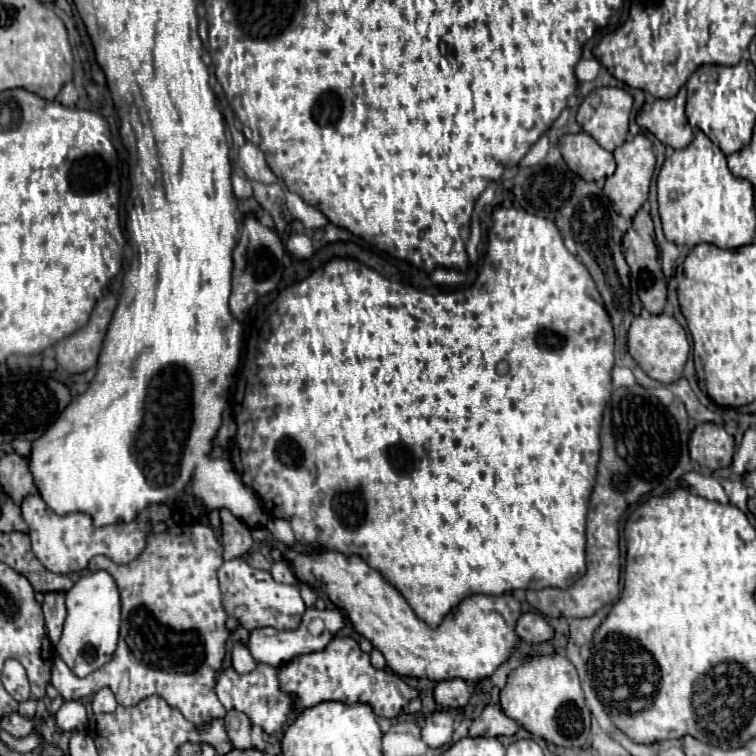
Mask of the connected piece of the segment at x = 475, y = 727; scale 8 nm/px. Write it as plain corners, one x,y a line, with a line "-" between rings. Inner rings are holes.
488,705
484,707
482,715
472,723
468,735
470,737
482,737
482,735
516,735
522,729
520,723
510,719
498,705

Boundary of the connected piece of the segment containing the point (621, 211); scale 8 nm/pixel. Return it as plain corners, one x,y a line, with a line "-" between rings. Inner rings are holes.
638,133
636,137
628,139
624,145
620,145
614,151
614,159
616,159
616,171
612,177
606,179
604,195
608,195
608,199
612,201
612,209
618,215
622,215
626,221
630,221
636,215
636,211
642,207
642,203
648,199
650,181
652,181
654,167
656,167
652,141
648,137
644,137
642,133

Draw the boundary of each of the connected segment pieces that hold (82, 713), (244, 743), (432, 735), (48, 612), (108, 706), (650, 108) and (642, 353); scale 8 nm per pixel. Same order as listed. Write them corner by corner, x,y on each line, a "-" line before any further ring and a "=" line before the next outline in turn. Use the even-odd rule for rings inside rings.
70,701
62,703
62,707
56,713
56,725
62,731
82,731
86,725
86,709
82,703
=
230,709
224,717
226,721
226,731
228,731
228,737
232,741
232,745
240,751
248,751
252,749
252,737
250,737
250,731
252,731
252,723
250,719
236,711
236,709
=
436,711
430,717
426,717
426,723
422,727
422,741
436,749
446,745
452,739
454,731
454,719
448,711
=
46,593
42,601
42,611
46,619
46,631
52,641
52,645
58,643
62,633
62,623
66,619
66,607
64,607
64,593
=
104,687
104,689
100,689
96,695
94,695
94,699
92,699
92,709
94,709
94,713
112,713
114,709
116,709
116,699
114,699
114,693
108,689
108,687
=
686,89
672,99
656,99
654,103
644,103
642,111
636,115
636,123
656,135
658,141
672,149
684,149
692,141
692,129
684,113
=
666,313
650,315
650,317
638,315
632,321
628,331
628,353
634,357
634,361
648,377
660,383
672,383
682,377
682,369
688,359
690,345
688,345
684,327
672,315
666,315

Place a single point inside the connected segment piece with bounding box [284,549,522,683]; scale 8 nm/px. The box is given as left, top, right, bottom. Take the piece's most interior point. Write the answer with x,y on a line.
475,638

